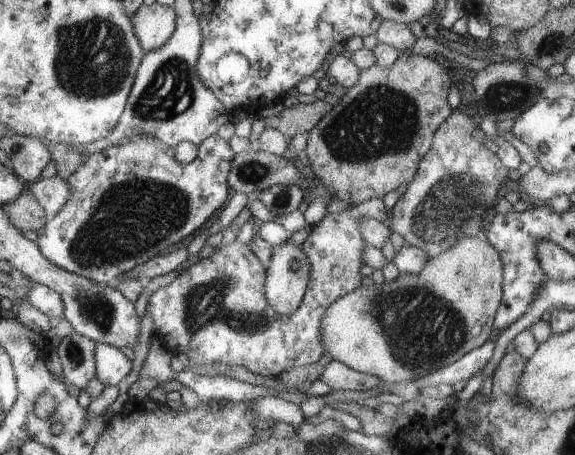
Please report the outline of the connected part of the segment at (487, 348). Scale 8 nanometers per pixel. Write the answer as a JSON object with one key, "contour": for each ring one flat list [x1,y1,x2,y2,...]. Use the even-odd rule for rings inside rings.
{"contour":[[494,335,489,341,486,341,481,347,467,352,461,360,455,361,453,365,446,368,435,370,431,373,425,373,416,378,419,387,424,385,439,385,439,383,450,384,457,381,468,381,471,377,478,375,483,367,487,365,489,359,494,356,496,350,496,339]]}

